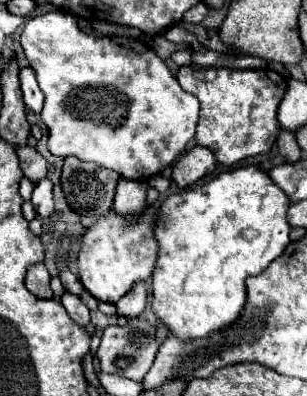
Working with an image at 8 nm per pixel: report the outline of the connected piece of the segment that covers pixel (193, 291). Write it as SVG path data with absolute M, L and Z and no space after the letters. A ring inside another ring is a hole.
M245 166L231 172L223 172L201 188L187 190L183 194L171 194L157 208L153 234L159 244L157 262L151 276L153 288L153 312L169 328L169 332L181 340L205 338L213 330L231 326L245 306L245 278L249 274L261 274L269 262L273 262L289 244L287 208L289 196L275 188L275 182L257 166Z

